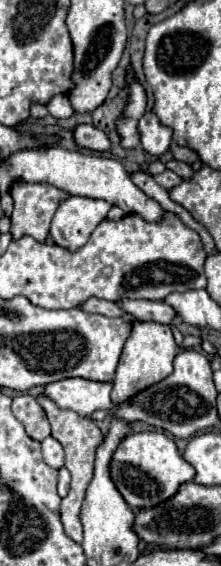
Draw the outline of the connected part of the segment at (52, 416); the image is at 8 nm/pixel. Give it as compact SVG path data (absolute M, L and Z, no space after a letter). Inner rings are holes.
M38 394L36 396L38 404L44 408L48 420L50 420L50 426L52 426L52 436L64 446L64 452L66 452L66 468L70 470L72 474L72 484L70 484L70 492L68 496L62 498L62 508L60 508L60 514L62 514L62 524L64 524L64 530L66 534L80 542L82 540L82 524L80 524L80 508L82 508L82 502L84 502L84 492L92 480L92 468L94 468L94 460L96 460L96 448L104 442L104 434L102 430L96 426L96 422L92 418L82 418L78 416L76 412L70 412L70 410L62 410L62 408L56 408L54 400L50 400L48 396L44 394Z

